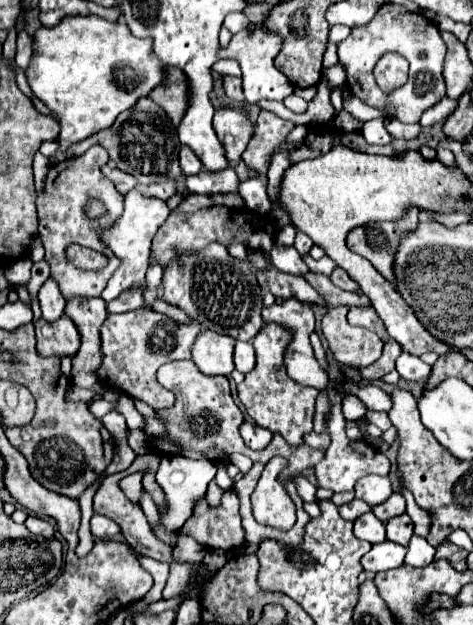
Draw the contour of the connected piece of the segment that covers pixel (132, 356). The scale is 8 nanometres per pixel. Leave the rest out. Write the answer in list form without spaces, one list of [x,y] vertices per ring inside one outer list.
[[[138,308],[124,314],[110,314],[100,328],[100,352],[102,364],[96,376],[106,388],[124,392],[134,400],[142,400],[152,408],[170,408],[174,404],[174,394],[162,388],[156,380],[156,372],[162,364],[190,358],[190,348],[200,334],[200,324],[190,320],[188,324],[178,324],[172,318],[154,312],[150,308]]]

